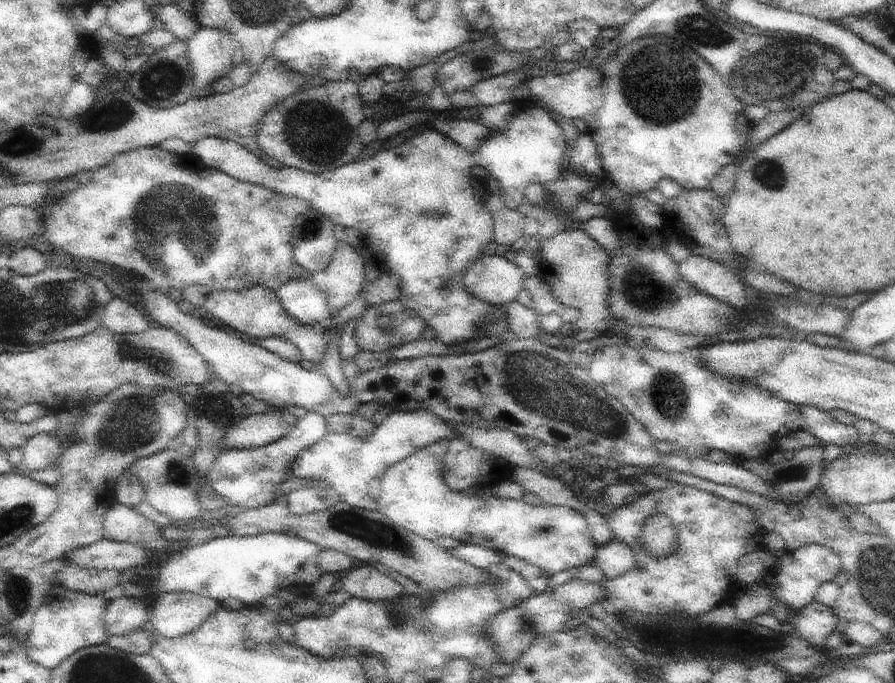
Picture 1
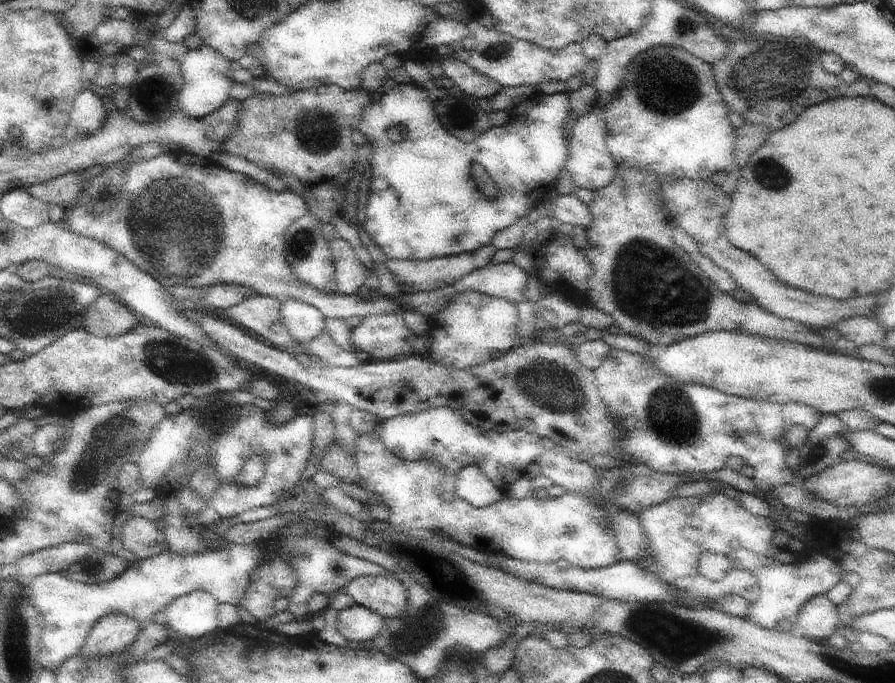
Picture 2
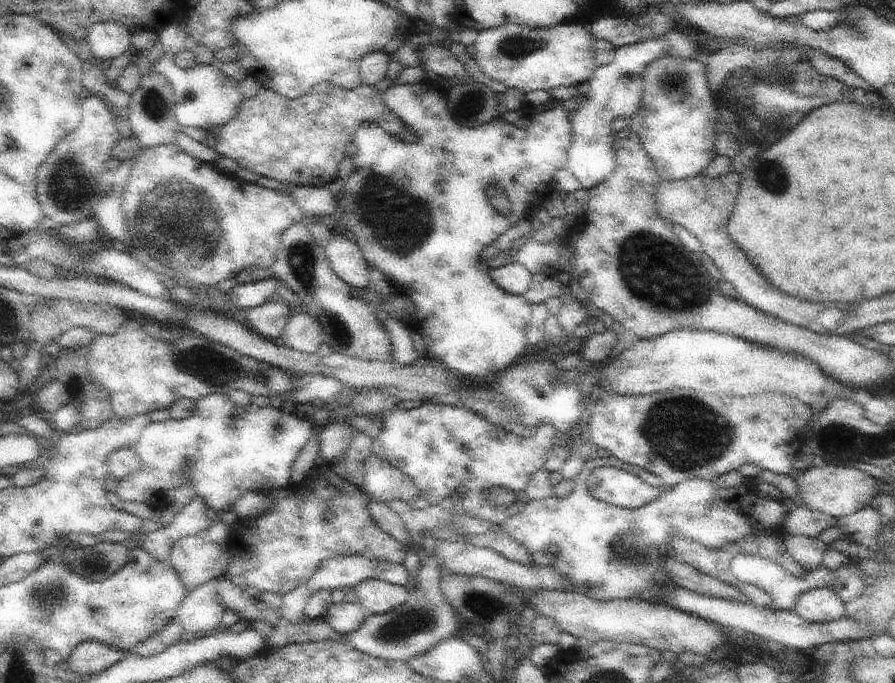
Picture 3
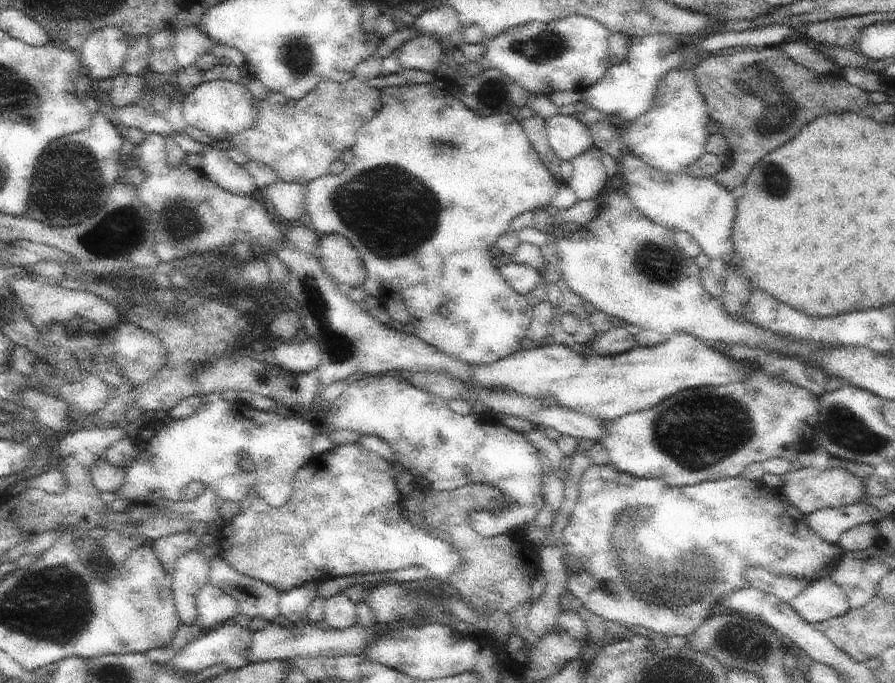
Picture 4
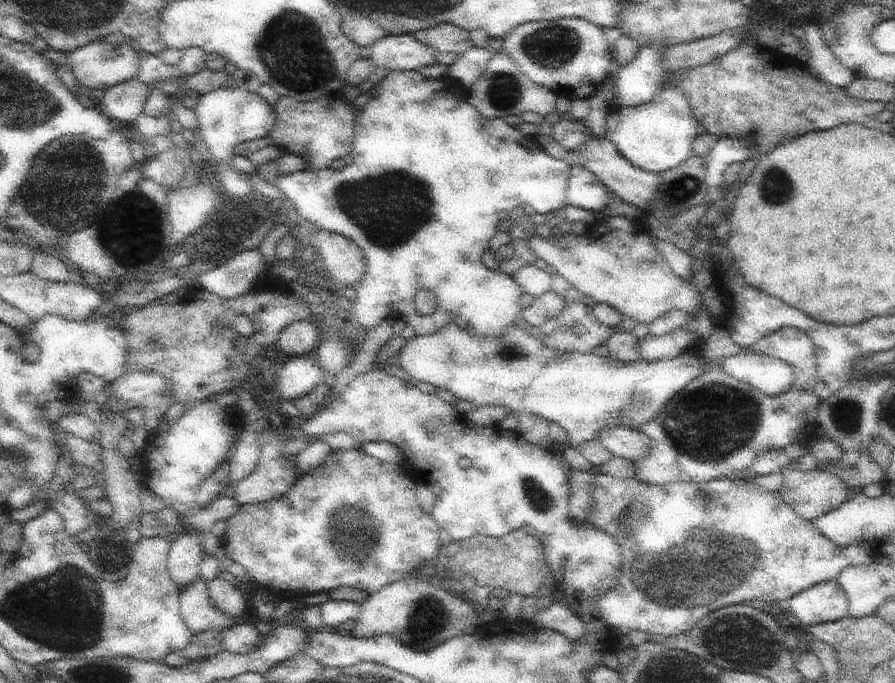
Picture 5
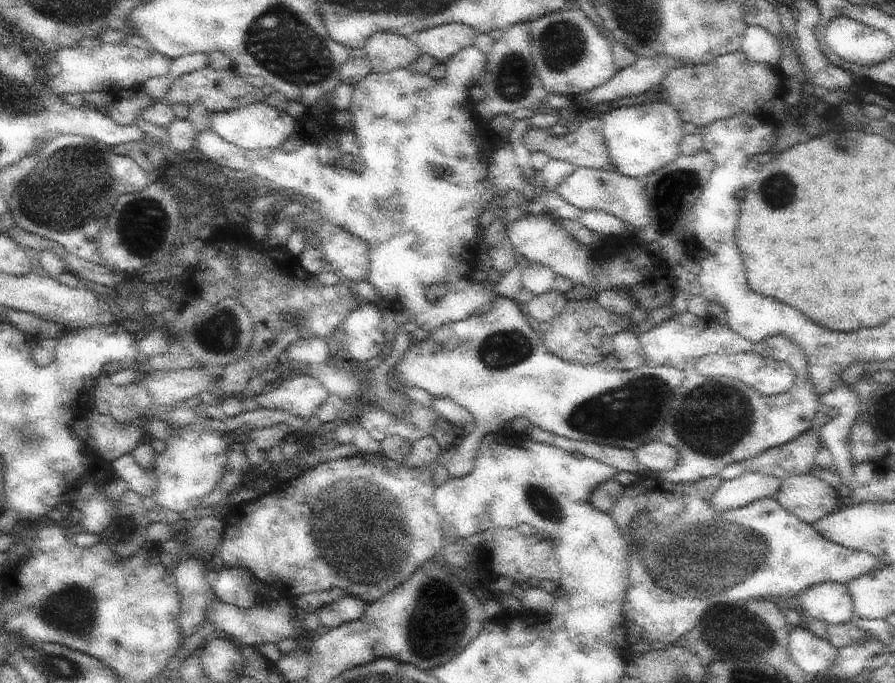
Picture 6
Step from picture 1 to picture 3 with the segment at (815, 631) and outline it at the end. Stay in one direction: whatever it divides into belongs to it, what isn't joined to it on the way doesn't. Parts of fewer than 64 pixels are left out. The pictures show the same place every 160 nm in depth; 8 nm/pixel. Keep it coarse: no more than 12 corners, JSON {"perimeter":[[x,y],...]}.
{"perimeter":[[833,586],[802,594],[793,610],[812,623],[845,617]]}

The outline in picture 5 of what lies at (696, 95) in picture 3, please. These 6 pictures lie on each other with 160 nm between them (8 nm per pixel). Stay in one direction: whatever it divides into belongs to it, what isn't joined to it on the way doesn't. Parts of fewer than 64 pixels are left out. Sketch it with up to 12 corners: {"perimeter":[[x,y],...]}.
{"perimeter":[[671,81],[614,108],[605,135],[661,175],[694,155],[690,101]]}

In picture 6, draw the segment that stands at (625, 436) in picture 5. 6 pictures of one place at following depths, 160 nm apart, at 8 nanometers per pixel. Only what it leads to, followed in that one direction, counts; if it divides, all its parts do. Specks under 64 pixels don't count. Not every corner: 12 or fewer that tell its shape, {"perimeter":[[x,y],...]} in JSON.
{"perimeter":[[662,440],[632,450],[654,472],[680,466],[680,454]]}

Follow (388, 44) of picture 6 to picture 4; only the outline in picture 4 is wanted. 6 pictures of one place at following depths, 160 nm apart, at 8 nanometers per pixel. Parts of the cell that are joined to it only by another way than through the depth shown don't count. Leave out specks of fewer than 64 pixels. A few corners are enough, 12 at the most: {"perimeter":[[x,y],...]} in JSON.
{"perimeter":[[417,35],[391,54],[402,69],[431,73],[446,59],[435,38]]}

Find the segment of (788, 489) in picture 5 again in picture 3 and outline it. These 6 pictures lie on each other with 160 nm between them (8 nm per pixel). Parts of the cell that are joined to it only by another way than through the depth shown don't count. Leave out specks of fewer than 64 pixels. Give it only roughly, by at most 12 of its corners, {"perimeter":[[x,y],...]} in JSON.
{"perimeter":[[827,463],[796,479],[809,510],[839,518],[876,498],[876,478]]}

